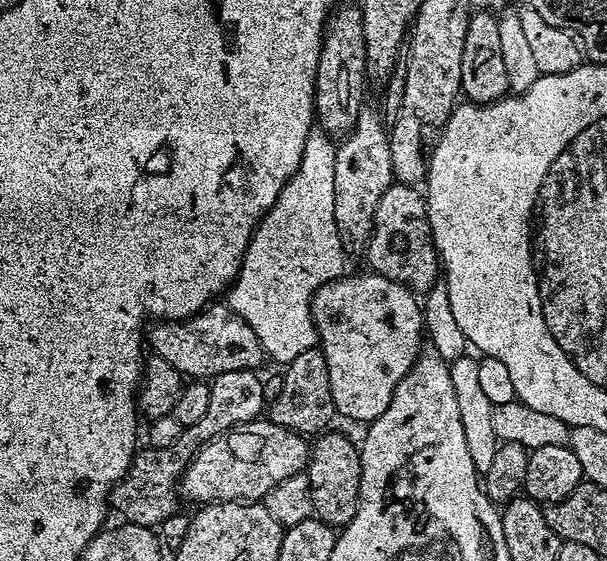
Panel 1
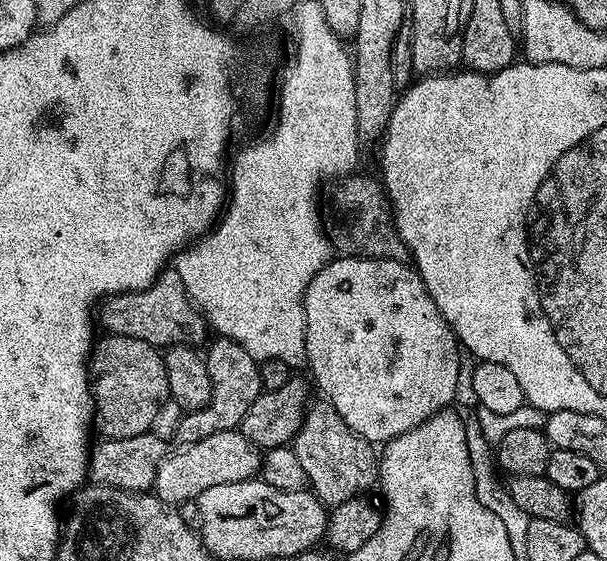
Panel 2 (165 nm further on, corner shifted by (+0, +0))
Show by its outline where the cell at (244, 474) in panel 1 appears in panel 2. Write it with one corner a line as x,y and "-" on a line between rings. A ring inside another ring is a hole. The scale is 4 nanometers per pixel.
238,430
210,434
210,438
169,451
167,458
158,466
154,492
173,506
196,502
202,490
210,490
210,486
226,486
226,482
253,479
259,473
261,459
261,449
251,444

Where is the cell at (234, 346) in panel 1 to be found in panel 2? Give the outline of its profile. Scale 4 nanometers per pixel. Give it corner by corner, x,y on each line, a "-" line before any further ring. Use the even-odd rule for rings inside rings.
175,270
161,272
148,288
107,297
99,305
98,320
108,327
107,331
113,336
138,338
161,350
174,344
203,345
209,339
208,332
210,333
210,325
205,320
204,313
186,295
182,278
178,278

